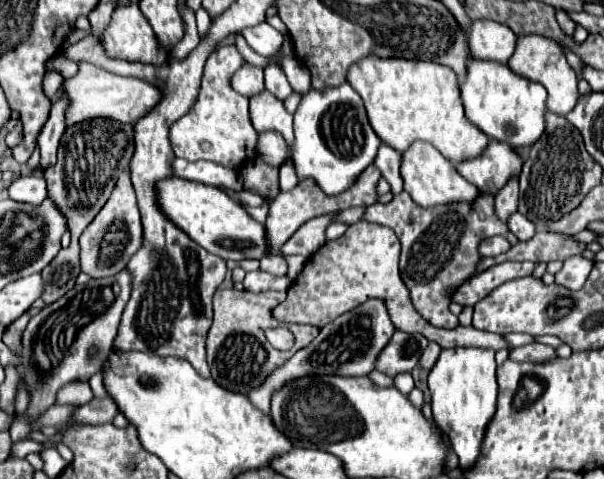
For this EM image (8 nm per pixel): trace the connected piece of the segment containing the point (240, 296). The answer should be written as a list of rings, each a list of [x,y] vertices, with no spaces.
[[[218,289],[216,295],[214,295],[214,323],[208,331],[208,339],[206,339],[206,357],[208,357],[208,367],[212,371],[212,379],[228,389],[228,391],[234,391],[234,393],[242,393],[242,395],[248,395],[252,389],[258,389],[266,377],[272,375],[272,371],[280,365],[284,365],[296,351],[300,351],[302,347],[310,345],[314,341],[314,337],[318,335],[318,329],[316,327],[310,327],[310,325],[288,325],[290,331],[294,333],[296,337],[296,343],[290,351],[278,351],[274,349],[266,337],[264,337],[264,331],[270,329],[270,327],[278,327],[278,325],[284,325],[282,321],[276,321],[272,317],[272,311],[274,307],[278,307],[282,301],[286,299],[286,291],[264,291],[264,293],[250,293],[250,291],[234,291],[234,289]]]

